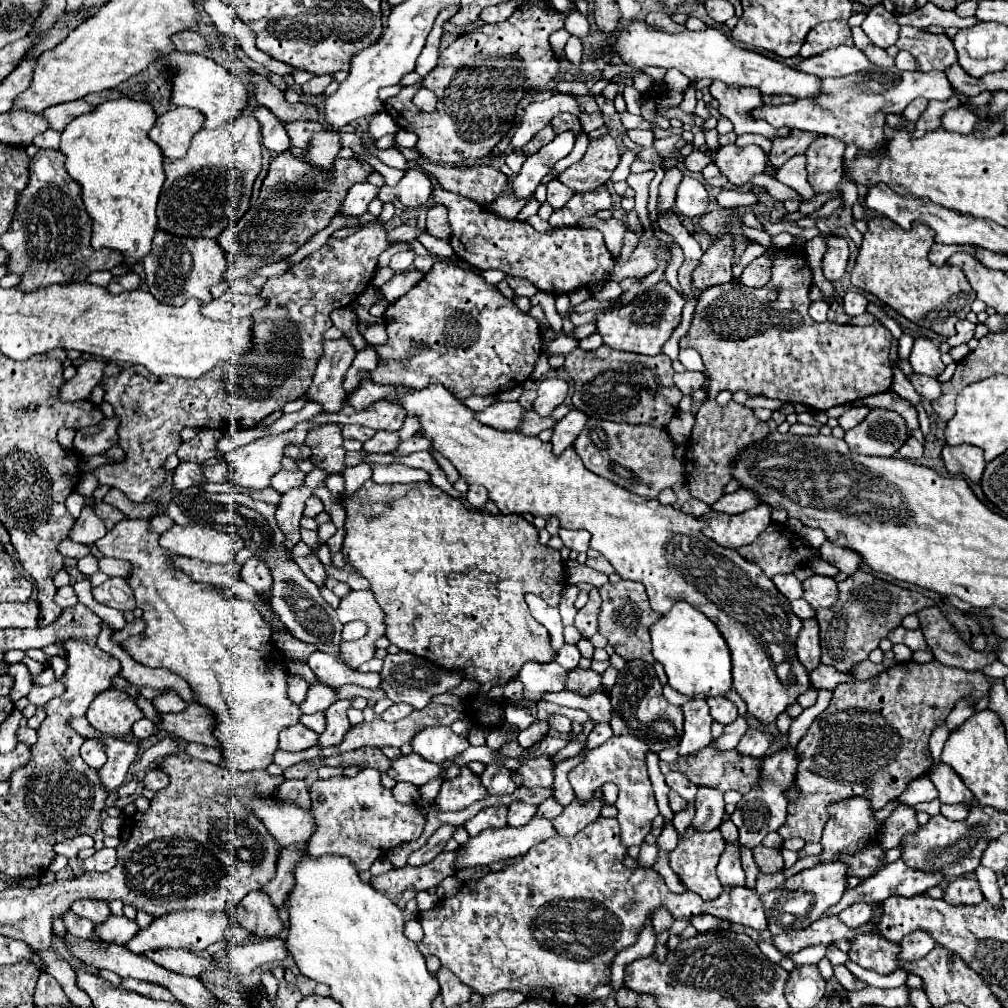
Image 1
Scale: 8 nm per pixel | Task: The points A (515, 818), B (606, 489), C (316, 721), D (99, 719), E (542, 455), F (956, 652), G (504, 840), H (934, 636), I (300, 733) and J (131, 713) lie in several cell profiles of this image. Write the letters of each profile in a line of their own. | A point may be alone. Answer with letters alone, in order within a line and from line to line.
A
B E
C
D J
F H
G
I

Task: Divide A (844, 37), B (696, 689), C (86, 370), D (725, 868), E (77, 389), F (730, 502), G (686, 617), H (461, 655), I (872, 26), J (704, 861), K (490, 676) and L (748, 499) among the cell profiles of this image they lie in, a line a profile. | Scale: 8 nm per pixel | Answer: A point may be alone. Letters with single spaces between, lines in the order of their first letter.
A
B G
C E
D
F L
H K
I
J

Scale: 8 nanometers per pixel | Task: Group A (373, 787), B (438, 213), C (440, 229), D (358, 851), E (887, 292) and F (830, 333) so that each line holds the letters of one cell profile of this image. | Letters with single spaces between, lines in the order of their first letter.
A D
B C
E
F

